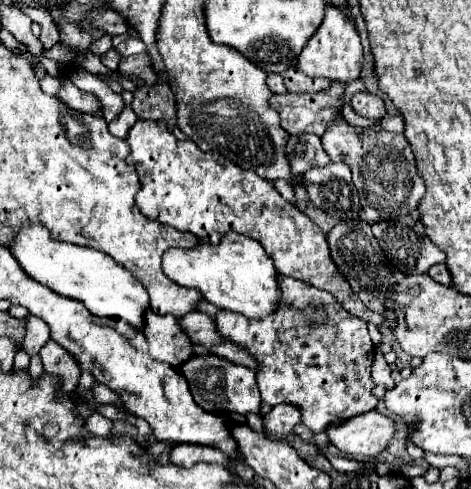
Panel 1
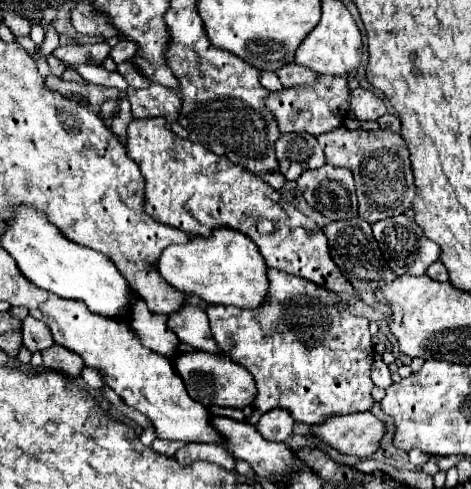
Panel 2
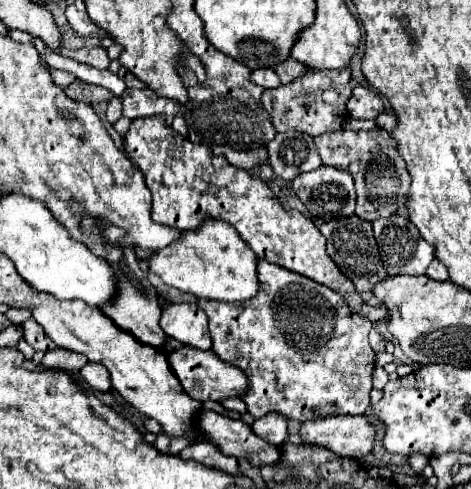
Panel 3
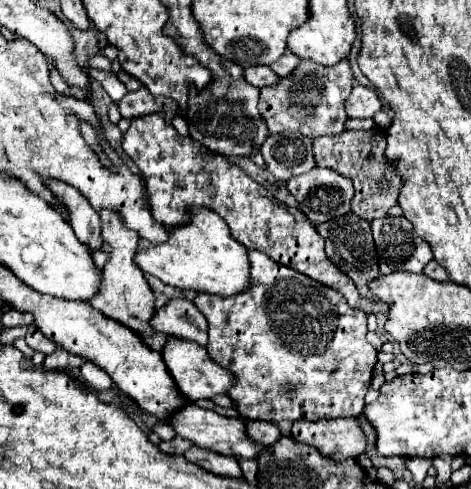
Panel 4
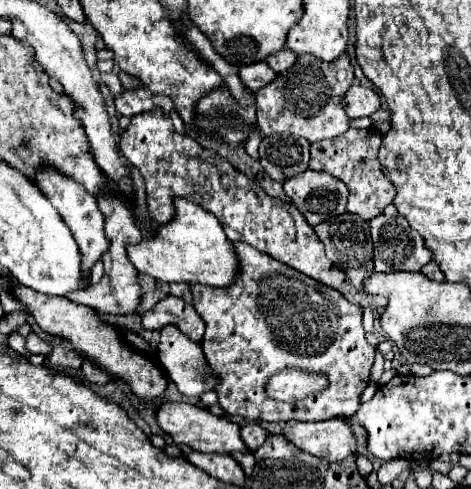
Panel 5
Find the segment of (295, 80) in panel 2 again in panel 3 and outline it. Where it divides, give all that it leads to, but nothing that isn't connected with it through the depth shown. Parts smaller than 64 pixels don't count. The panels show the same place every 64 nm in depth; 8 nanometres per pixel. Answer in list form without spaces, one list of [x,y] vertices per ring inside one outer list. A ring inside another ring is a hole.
[[[288,58],[286,62],[282,62],[282,64],[276,66],[276,74],[278,74],[278,78],[280,78],[282,84],[290,84],[292,80],[300,78],[302,74],[306,74],[306,66],[300,64],[294,58]]]

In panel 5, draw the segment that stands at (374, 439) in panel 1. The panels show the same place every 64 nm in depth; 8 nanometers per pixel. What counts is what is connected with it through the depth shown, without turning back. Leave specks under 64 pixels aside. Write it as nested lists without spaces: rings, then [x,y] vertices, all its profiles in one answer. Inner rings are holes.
[[[322,420],[322,422],[288,422],[284,436],[304,448],[306,452],[326,460],[340,462],[356,452],[356,436],[348,420]]]

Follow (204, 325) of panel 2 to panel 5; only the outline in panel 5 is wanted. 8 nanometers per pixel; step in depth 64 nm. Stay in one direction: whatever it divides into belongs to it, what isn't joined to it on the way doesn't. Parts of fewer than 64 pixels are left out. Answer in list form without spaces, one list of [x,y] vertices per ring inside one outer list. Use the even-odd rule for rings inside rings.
[[[166,296],[152,310],[142,314],[142,326],[146,330],[160,330],[168,324],[176,326],[194,342],[200,342],[204,338],[204,320],[192,308],[192,304],[184,302],[182,298]]]

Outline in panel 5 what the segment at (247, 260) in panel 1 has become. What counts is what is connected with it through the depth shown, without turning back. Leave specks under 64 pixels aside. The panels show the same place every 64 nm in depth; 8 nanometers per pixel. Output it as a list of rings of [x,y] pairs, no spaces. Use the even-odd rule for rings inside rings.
[[[176,198],[176,218],[158,228],[156,236],[128,246],[128,258],[140,274],[148,274],[160,282],[206,284],[212,288],[230,288],[238,276],[240,260],[234,244],[224,236],[224,228],[216,216],[196,202]]]

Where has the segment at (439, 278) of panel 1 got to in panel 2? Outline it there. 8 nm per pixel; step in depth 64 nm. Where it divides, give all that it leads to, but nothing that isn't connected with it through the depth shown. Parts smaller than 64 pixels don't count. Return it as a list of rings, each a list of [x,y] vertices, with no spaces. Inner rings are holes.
[[[434,262],[430,268],[428,268],[428,276],[438,280],[438,282],[448,282],[448,272],[444,268],[442,262]]]

